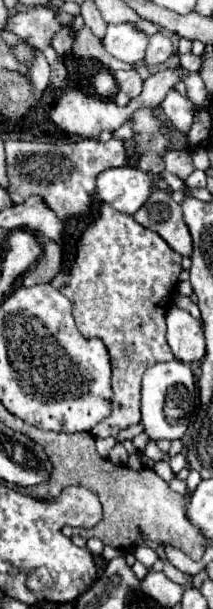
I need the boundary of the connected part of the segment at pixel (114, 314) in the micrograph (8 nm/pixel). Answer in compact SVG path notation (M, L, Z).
M101 202L93 222L77 240L77 254L71 268L51 280L51 286L73 304L77 330L85 338L101 338L111 356L111 414L91 430L95 438L115 438L121 430L139 424L143 372L157 362L173 360L165 340L165 314L173 304L181 260L183 256L157 232Z

